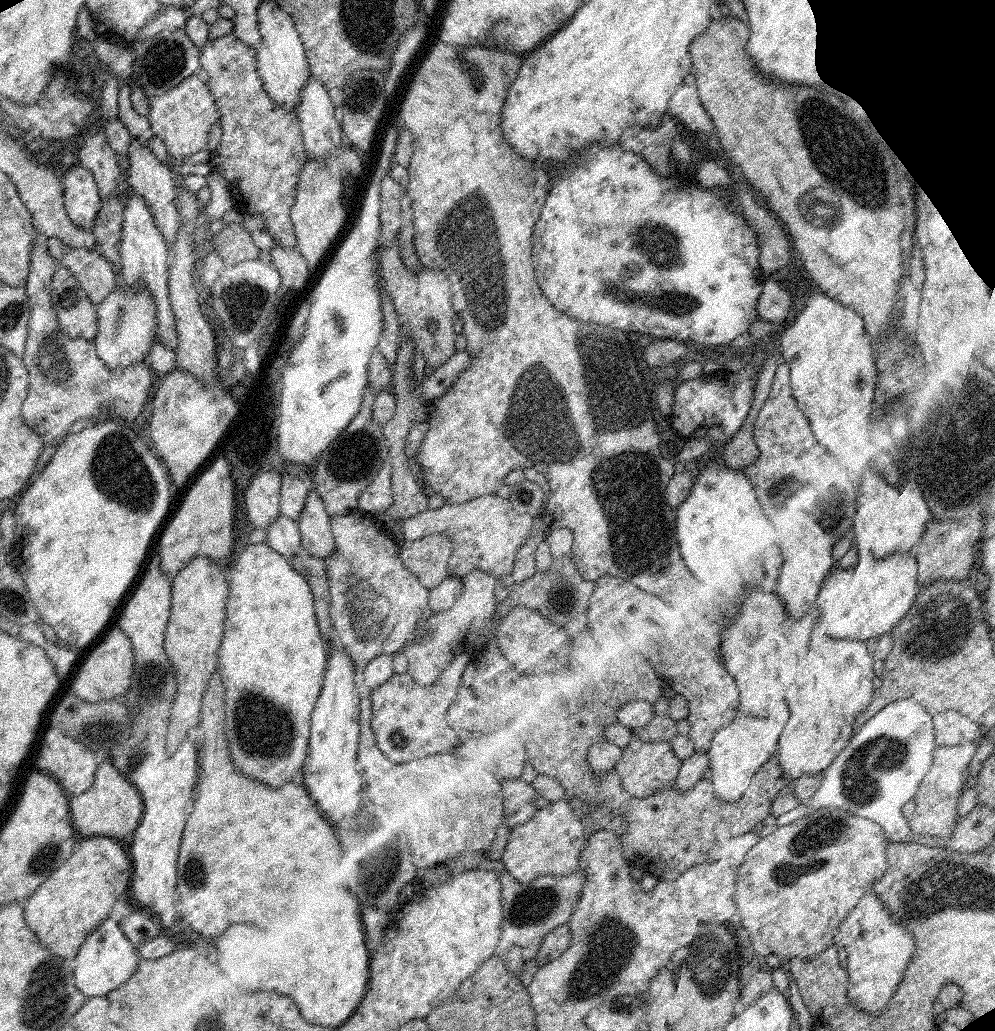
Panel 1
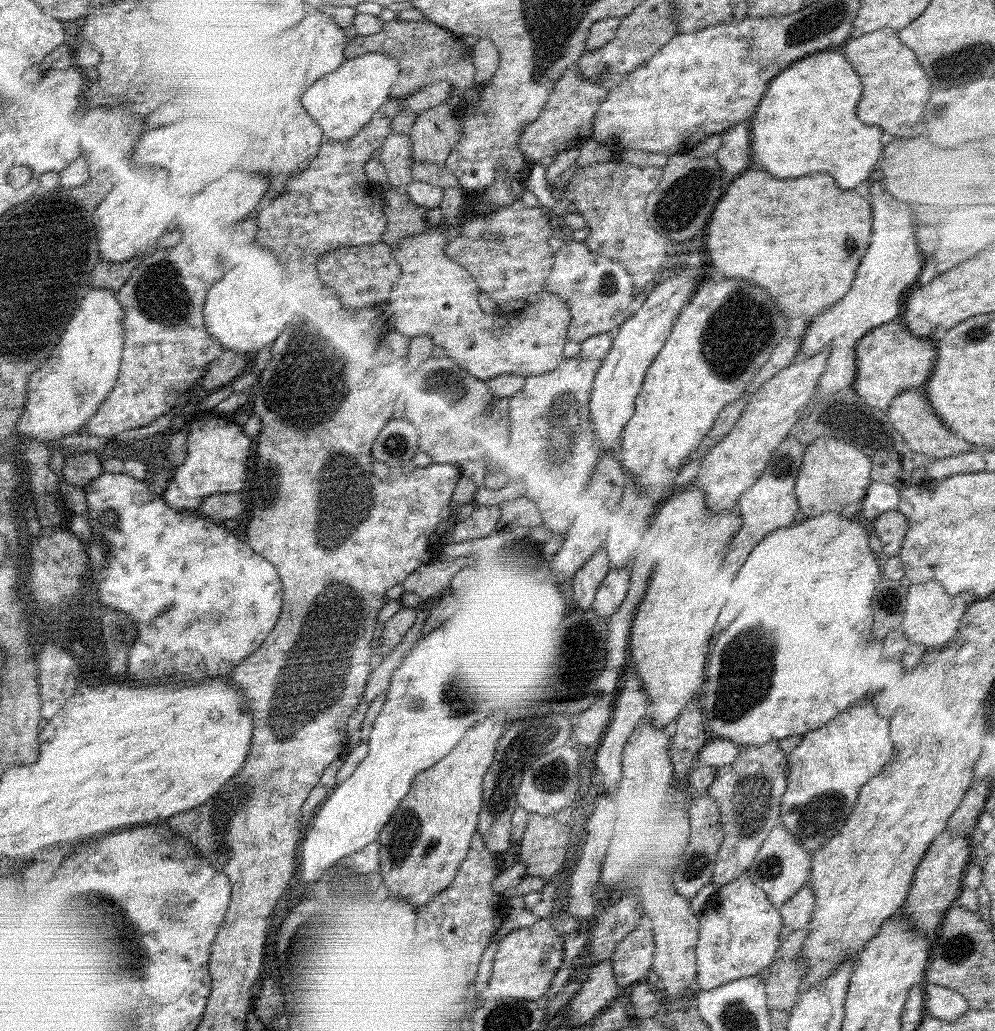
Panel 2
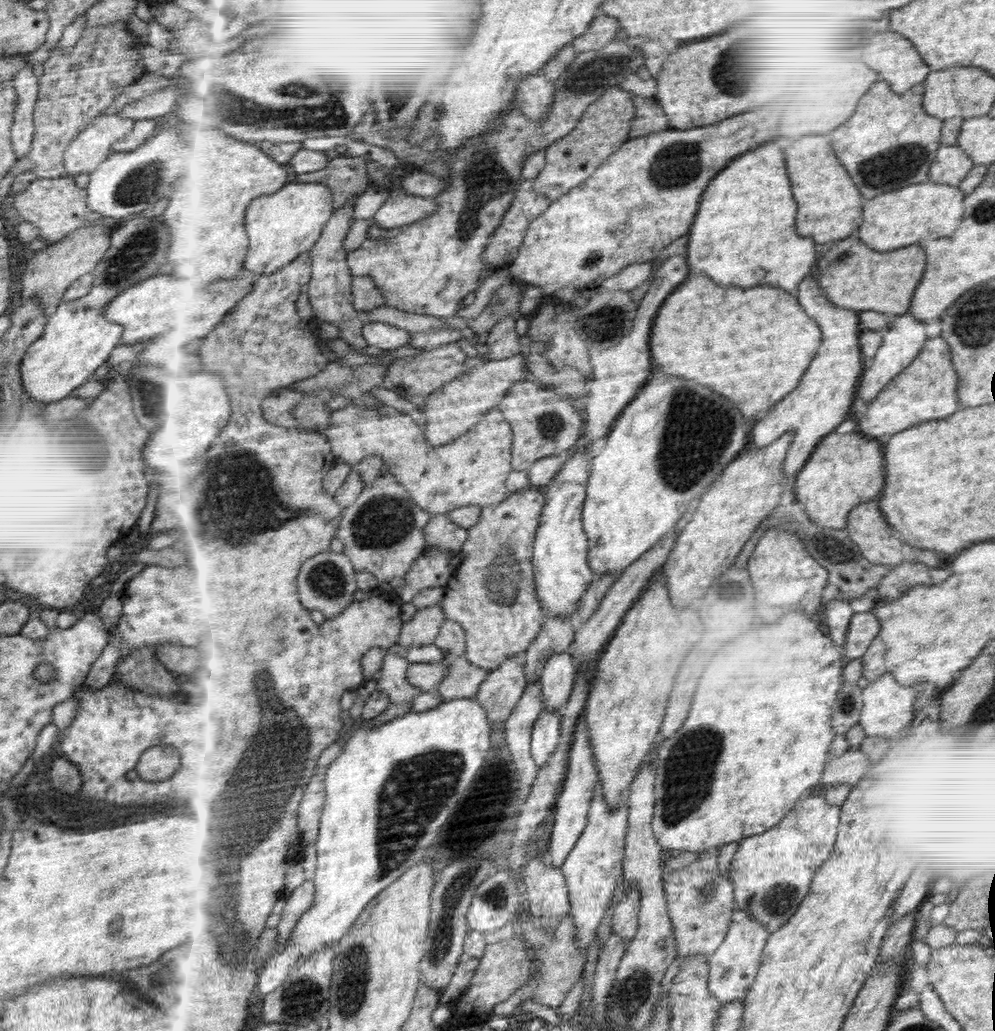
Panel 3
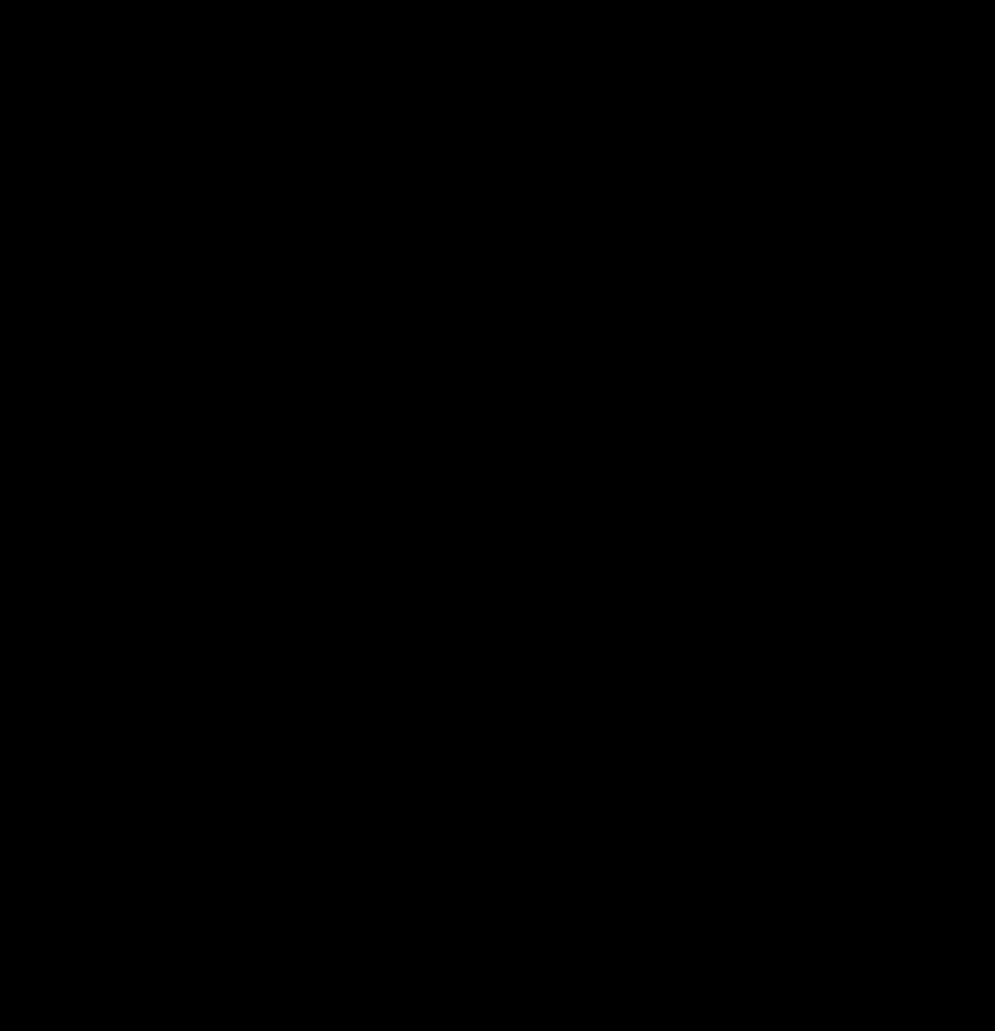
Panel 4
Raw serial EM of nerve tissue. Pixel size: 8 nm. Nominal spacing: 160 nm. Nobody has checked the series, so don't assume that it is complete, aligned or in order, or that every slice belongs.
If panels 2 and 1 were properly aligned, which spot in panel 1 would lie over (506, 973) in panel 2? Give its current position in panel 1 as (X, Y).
(186, 103)

